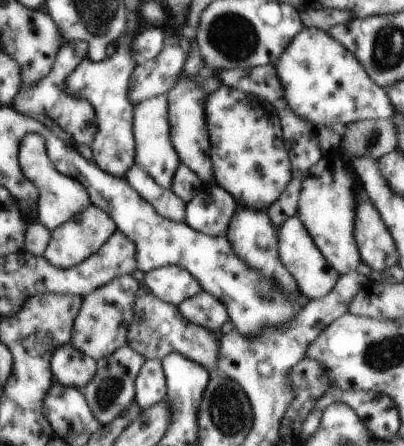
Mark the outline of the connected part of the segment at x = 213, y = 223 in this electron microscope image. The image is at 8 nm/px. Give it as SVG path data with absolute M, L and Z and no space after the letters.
M206 184L186 207L185 222L210 236L226 236L236 215L237 199L218 184Z

